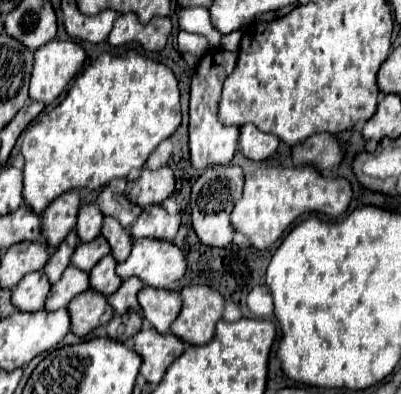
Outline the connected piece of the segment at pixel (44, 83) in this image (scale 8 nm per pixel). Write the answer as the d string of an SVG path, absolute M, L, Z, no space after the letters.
M52 40L34 52L30 98L50 104L82 70L84 48L74 40Z

